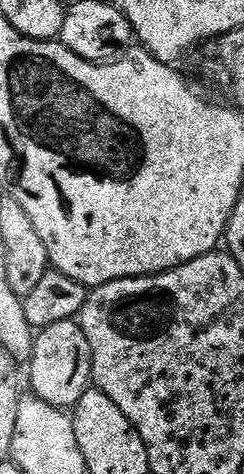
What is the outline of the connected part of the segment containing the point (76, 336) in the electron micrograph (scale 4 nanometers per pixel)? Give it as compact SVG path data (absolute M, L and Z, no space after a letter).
M78 320L53 323L34 338L34 349L29 360L31 367L30 392L45 403L64 411L70 410L92 384L91 344Z

